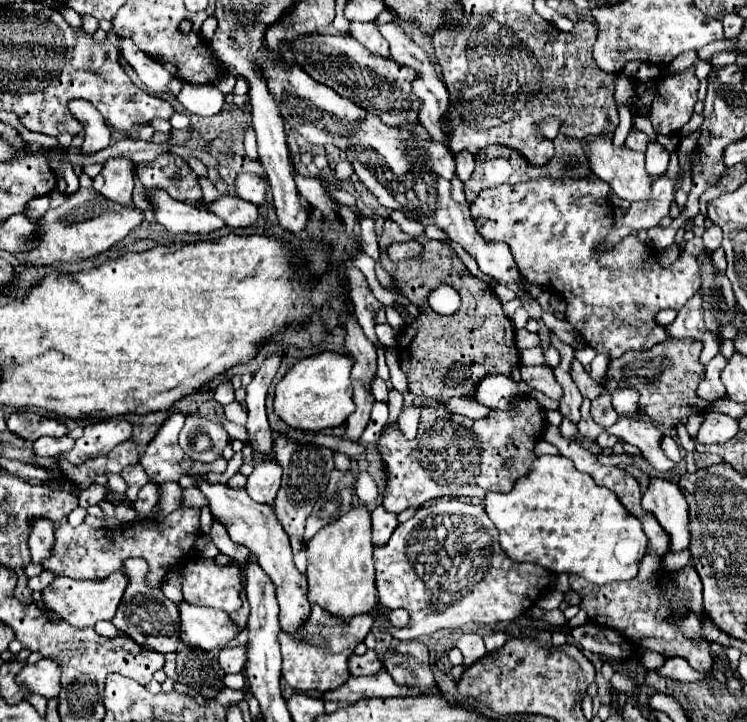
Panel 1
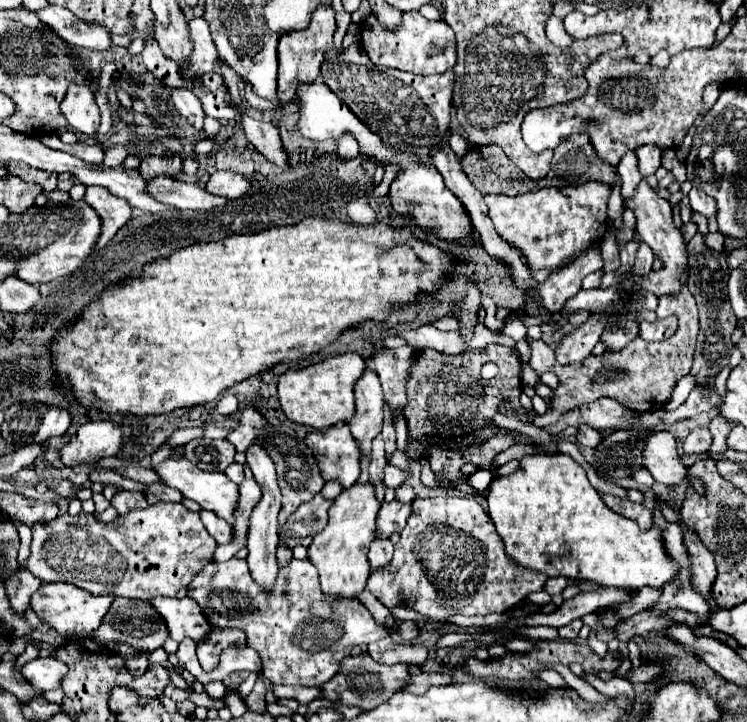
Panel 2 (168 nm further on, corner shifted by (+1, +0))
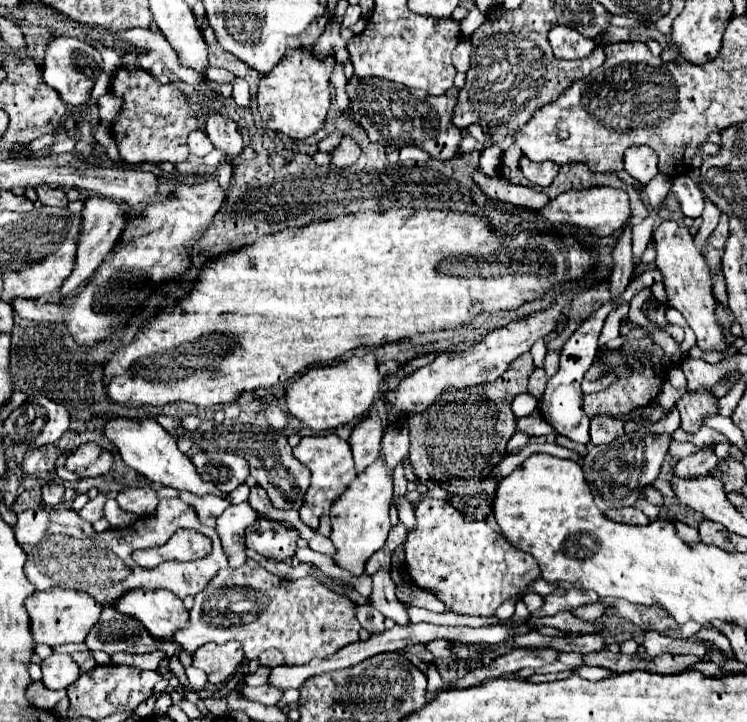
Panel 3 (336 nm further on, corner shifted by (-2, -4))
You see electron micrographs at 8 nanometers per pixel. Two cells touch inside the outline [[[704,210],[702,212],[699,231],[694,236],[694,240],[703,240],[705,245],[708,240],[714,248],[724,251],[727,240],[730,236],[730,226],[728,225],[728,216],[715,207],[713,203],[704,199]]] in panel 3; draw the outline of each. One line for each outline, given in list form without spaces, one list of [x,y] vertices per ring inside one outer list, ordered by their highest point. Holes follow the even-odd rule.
[[[705,198],[704,201],[704,210],[701,217],[702,221],[700,227],[698,227],[699,231],[694,236],[694,240],[703,240],[703,245],[705,245],[708,240],[710,233],[717,227],[721,215],[721,210],[715,207],[713,203],[708,202],[708,198]]]
[[[721,212],[717,227],[708,236],[708,241],[713,244],[714,248],[724,251],[727,240],[730,236],[730,226],[728,225],[728,216]]]

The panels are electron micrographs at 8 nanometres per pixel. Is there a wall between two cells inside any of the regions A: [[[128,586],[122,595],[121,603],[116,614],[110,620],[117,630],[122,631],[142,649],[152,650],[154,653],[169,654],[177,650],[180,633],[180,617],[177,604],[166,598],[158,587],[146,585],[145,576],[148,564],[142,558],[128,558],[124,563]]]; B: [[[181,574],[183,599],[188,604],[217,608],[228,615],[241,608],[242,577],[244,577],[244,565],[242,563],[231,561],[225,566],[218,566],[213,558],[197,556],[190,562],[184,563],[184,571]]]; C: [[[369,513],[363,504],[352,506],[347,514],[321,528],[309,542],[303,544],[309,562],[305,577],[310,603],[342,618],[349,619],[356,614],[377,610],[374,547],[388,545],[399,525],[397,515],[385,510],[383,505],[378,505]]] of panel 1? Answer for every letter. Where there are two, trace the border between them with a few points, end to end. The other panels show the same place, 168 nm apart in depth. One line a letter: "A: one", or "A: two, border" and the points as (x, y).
A: one
B: one
C: two, border (371, 514), (371, 543), (374, 546)

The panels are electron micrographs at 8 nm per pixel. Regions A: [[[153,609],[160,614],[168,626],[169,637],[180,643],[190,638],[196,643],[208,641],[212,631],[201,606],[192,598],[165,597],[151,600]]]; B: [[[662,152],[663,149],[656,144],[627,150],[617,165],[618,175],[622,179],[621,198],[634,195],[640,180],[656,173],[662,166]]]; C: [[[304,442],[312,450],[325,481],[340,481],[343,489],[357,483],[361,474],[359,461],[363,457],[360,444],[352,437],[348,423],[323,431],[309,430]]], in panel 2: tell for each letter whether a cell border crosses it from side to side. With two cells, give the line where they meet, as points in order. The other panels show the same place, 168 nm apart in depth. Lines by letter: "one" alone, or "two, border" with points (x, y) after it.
A: one
B: two, border (635, 149), (636, 164), (642, 177)
C: one

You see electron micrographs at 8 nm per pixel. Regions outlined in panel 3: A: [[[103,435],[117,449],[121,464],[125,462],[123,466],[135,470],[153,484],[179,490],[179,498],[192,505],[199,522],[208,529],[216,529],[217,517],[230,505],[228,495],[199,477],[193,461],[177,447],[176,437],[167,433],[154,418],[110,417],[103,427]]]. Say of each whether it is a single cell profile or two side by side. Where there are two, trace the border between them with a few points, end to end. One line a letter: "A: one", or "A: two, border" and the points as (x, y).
A: two, border (179, 491), (185, 490), (199, 495), (213, 493), (227, 498)

